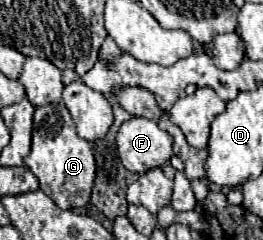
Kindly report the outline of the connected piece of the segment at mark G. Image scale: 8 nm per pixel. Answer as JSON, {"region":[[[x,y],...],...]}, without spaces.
{"region":[[[46,104],[36,108],[34,132],[32,132],[32,152],[24,158],[24,164],[34,172],[40,182],[40,190],[46,192],[58,208],[72,210],[82,208],[90,202],[96,162],[92,154],[92,144],[76,134],[76,124],[64,104]]]}

